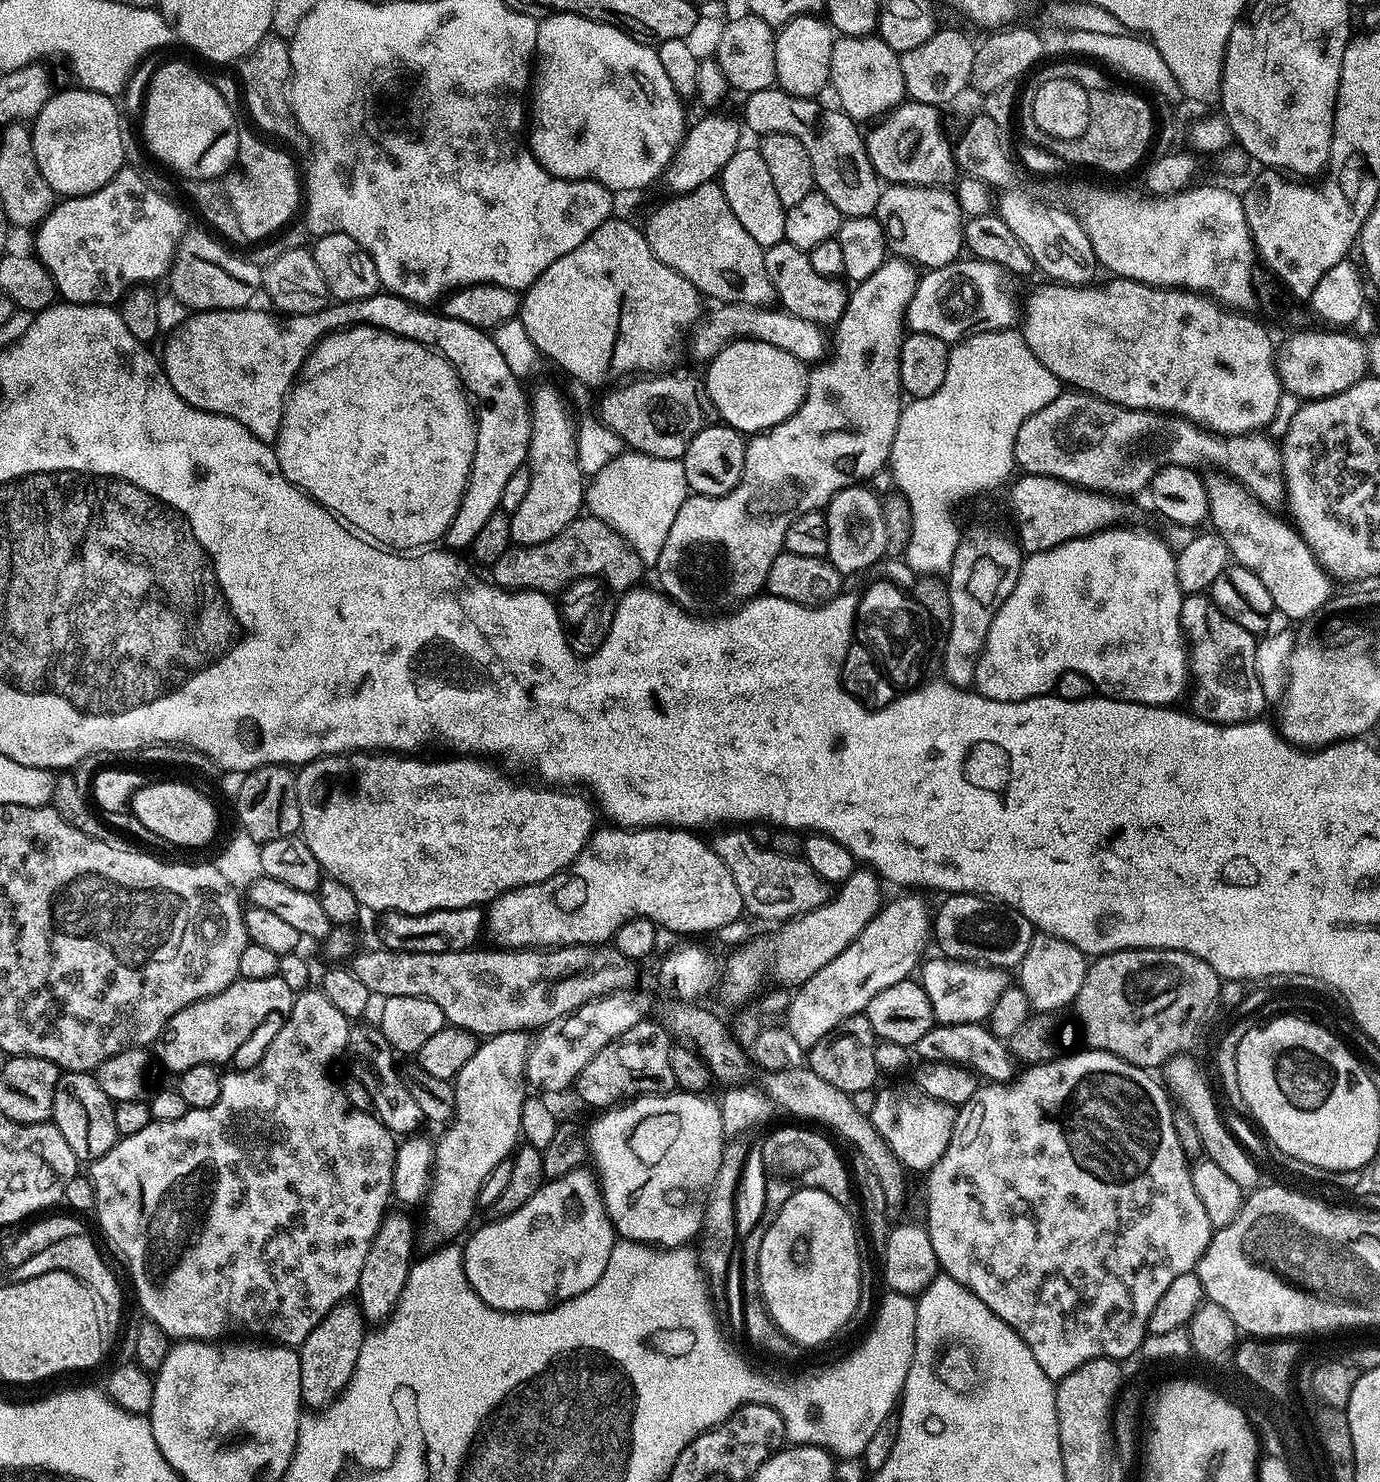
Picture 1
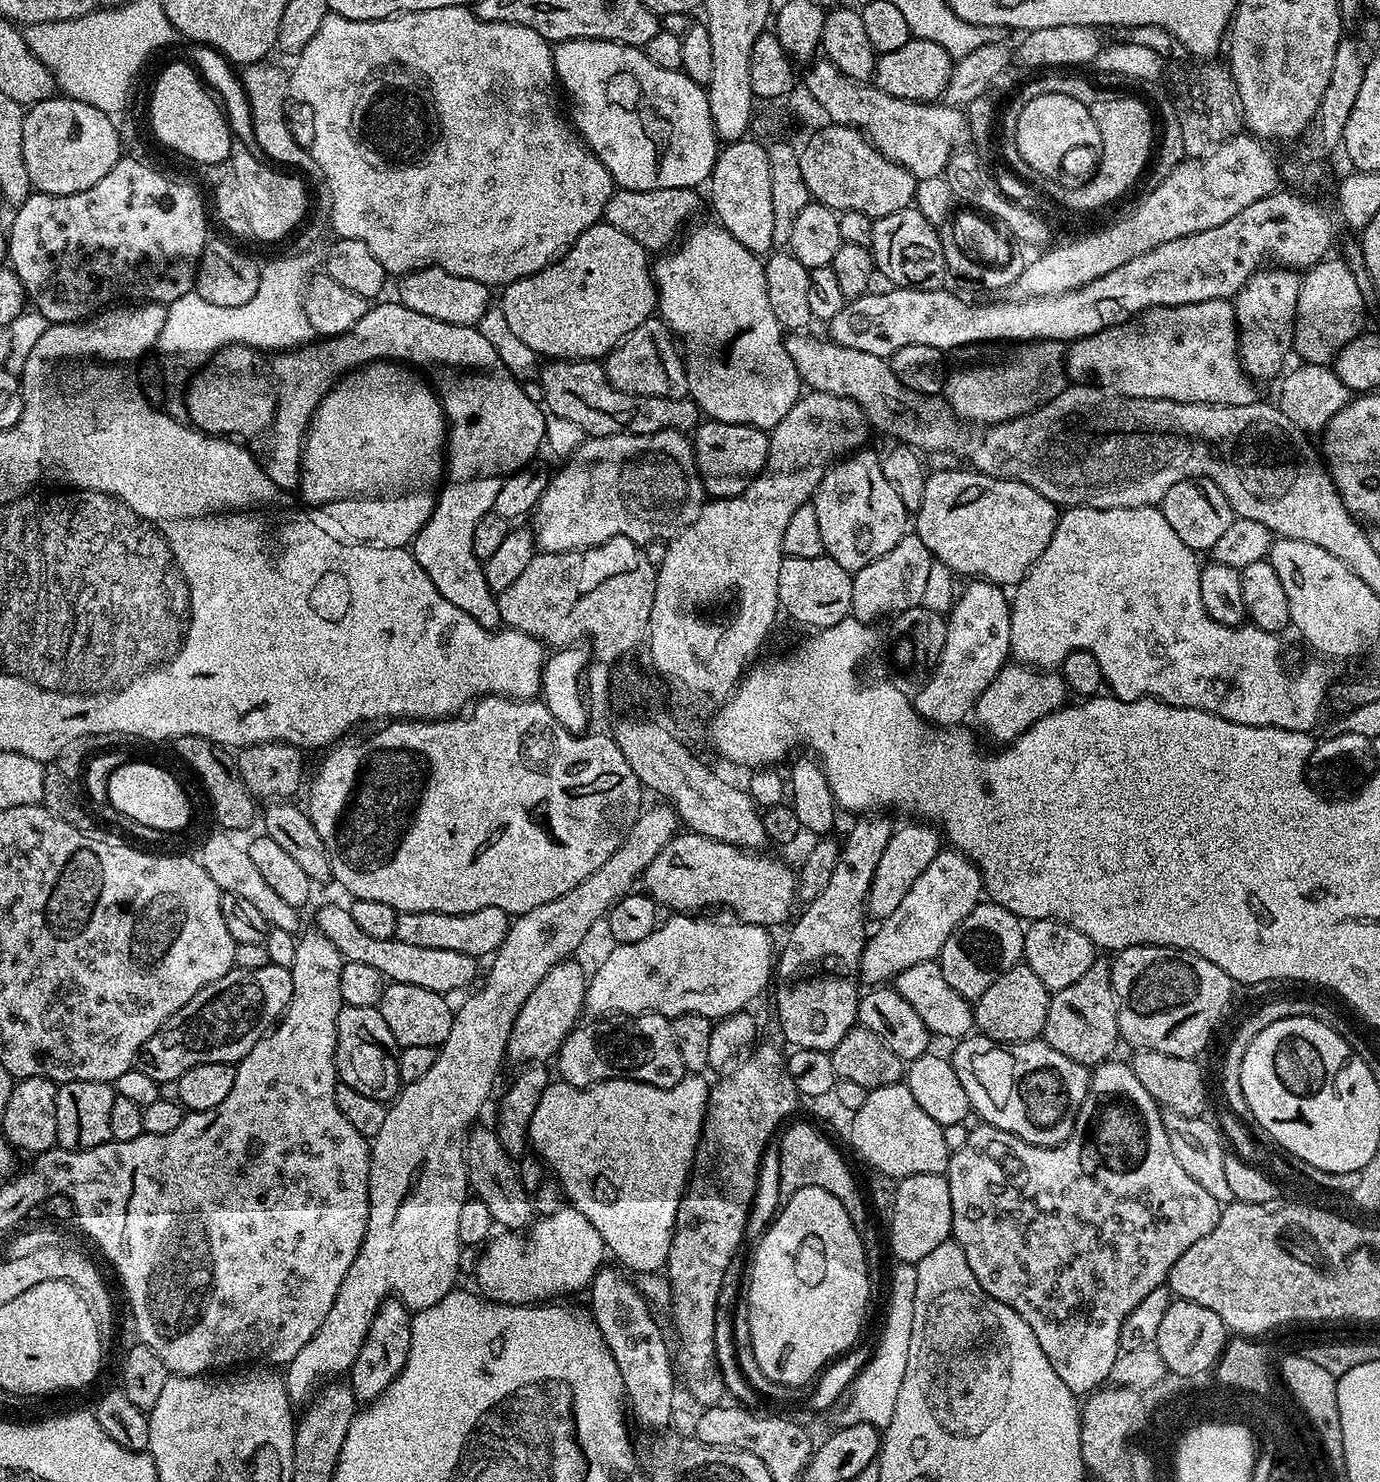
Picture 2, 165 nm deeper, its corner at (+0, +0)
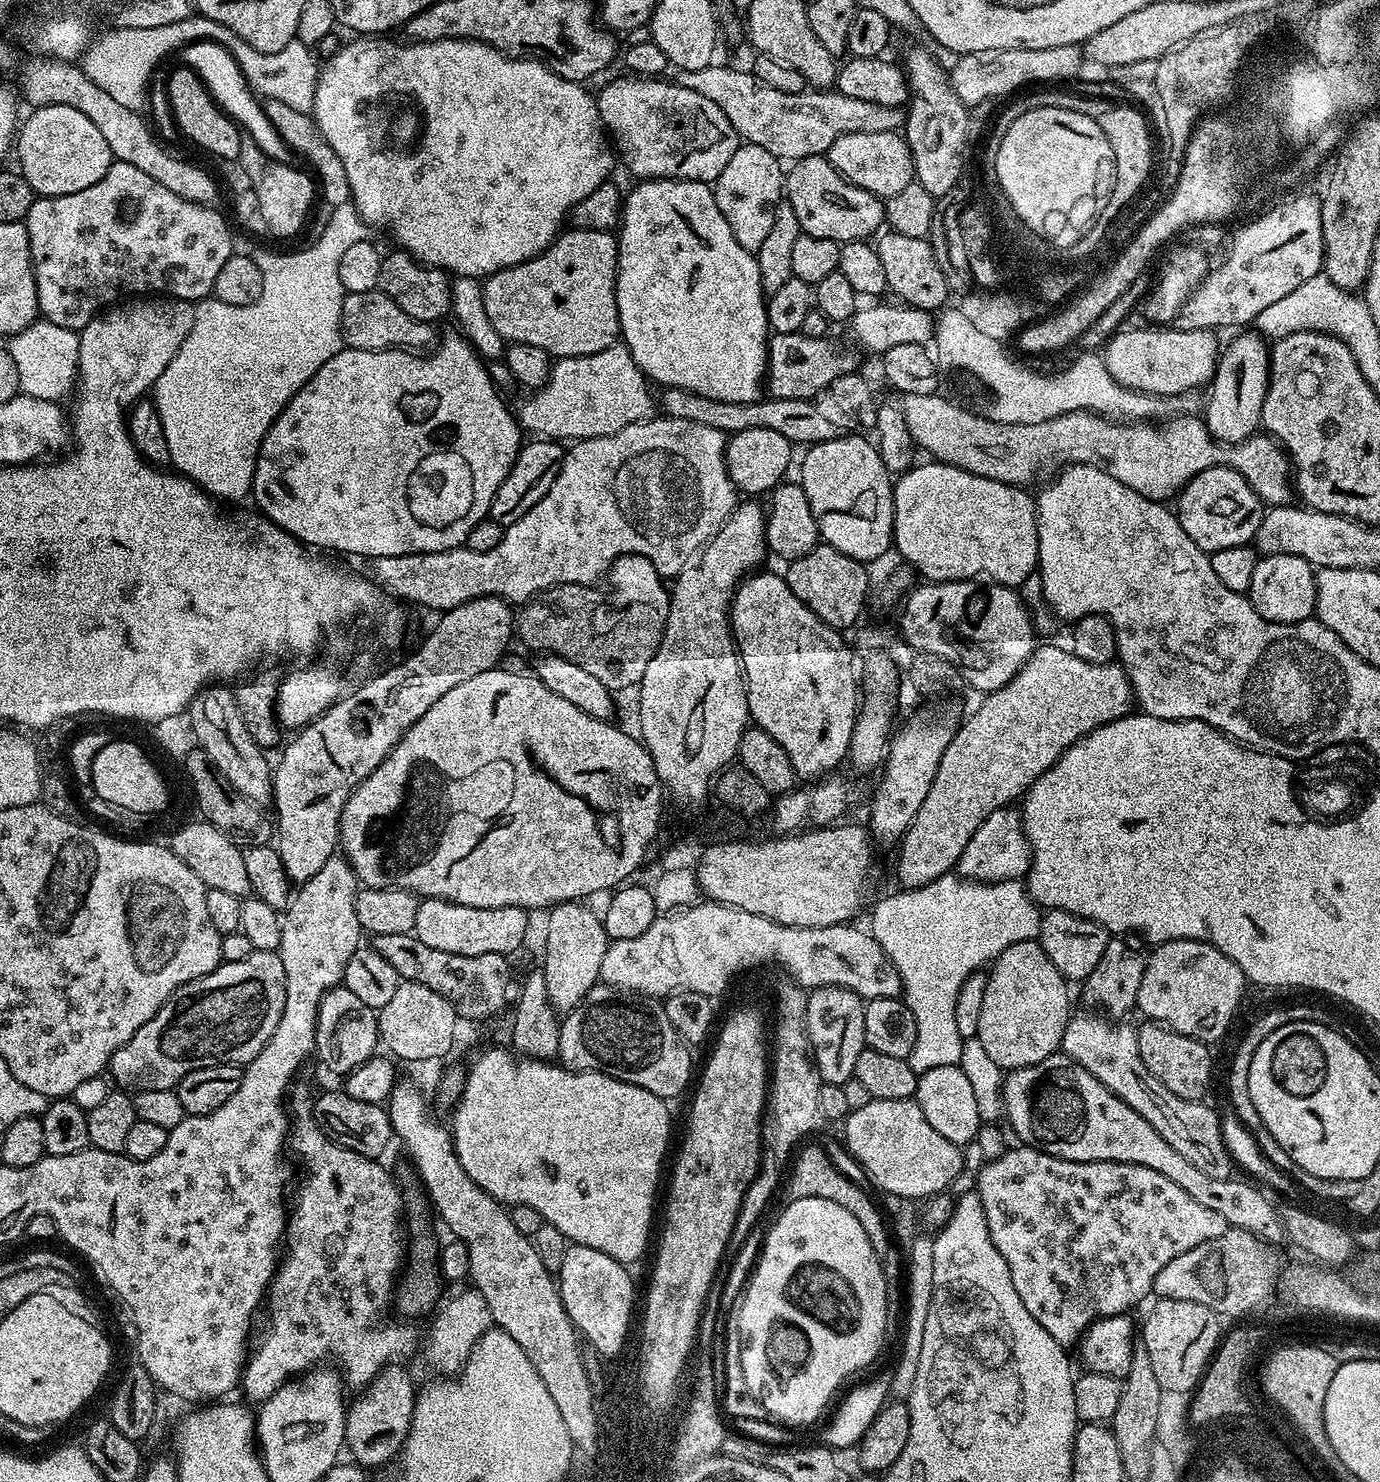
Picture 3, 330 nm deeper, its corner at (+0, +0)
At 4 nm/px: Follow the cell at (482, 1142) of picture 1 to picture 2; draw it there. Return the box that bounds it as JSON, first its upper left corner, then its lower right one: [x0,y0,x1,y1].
[507,958,589,1062]

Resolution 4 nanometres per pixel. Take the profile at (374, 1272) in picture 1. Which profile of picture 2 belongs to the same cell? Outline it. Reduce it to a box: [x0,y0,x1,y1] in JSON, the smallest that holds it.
[350,1298,413,1402]

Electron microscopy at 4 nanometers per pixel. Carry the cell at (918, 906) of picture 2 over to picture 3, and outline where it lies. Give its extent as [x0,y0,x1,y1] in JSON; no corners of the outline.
[958,807,1032,884]

